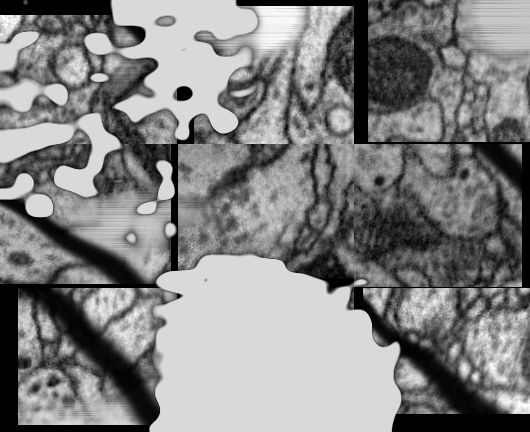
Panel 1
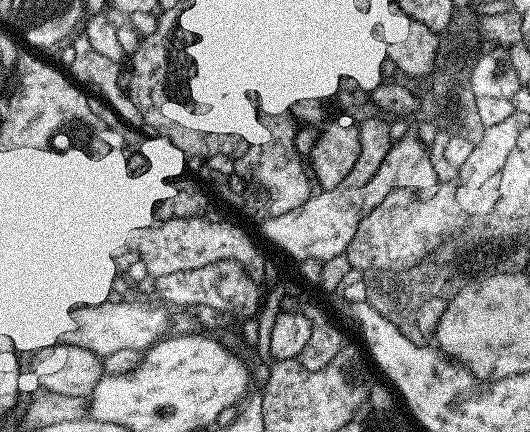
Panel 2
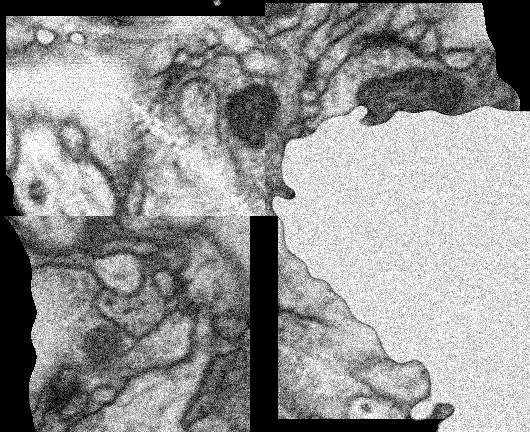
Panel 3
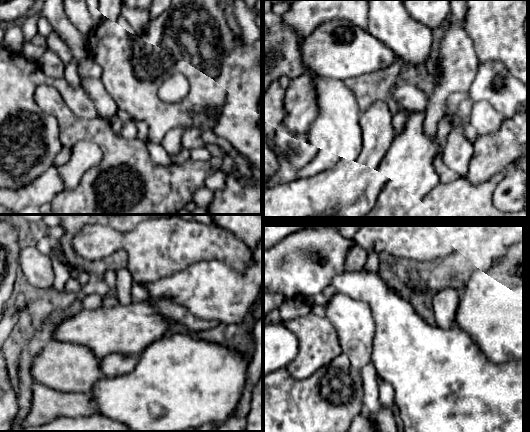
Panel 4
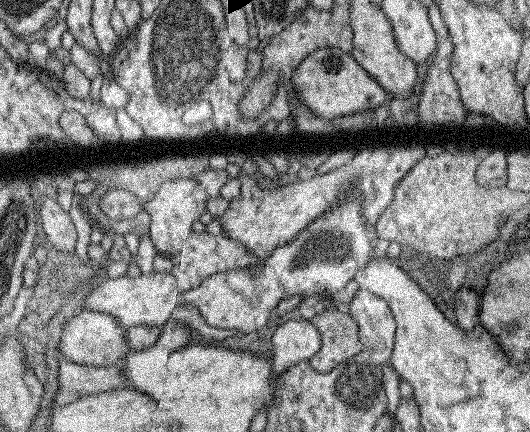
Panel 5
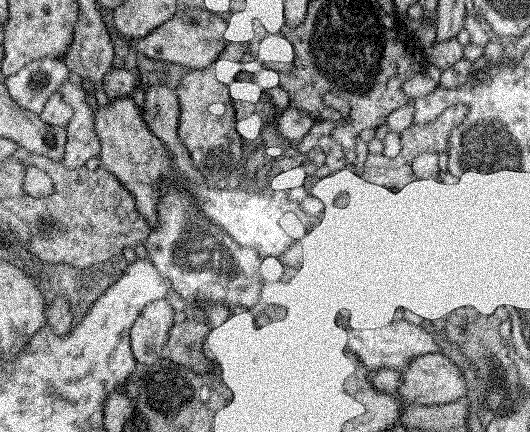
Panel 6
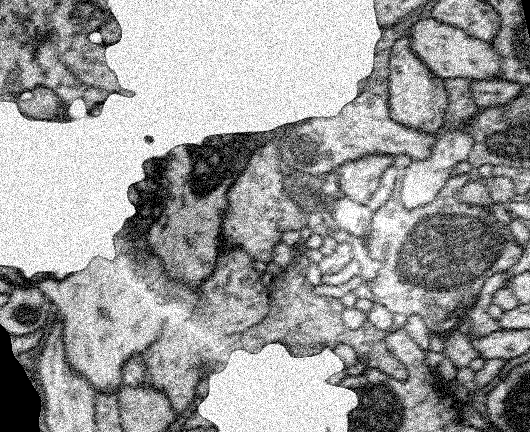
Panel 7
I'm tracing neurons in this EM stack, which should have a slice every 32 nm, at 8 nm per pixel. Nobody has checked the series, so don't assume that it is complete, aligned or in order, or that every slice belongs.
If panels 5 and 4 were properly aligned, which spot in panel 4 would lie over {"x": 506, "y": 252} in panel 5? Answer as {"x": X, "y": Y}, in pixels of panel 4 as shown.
{"x": 516, "y": 280}

